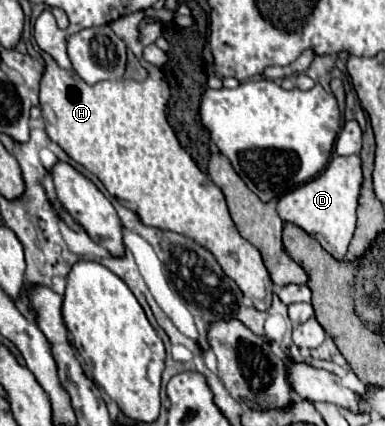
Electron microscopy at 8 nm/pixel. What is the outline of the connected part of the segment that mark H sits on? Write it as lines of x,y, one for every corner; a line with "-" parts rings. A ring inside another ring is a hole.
41,55
41,57
45,59
45,73
41,77
39,103
45,119
45,131
51,137
51,141
61,145
79,165
83,165
87,171
99,177
99,181
105,185
109,195
121,199
121,203
131,211
135,211
145,225
181,233
185,237
195,239
205,249
209,249
223,267
225,275
231,277
237,283
237,287
243,291
247,304
255,305
259,311
267,311
271,307
273,283
263,265
261,253
239,235
229,215
223,191
217,185
209,183
207,175
181,147
173,127
169,125
165,113
169,87
163,79
163,73
159,69
153,69
147,81
143,83
131,79
117,79
117,81
101,81
97,85
87,85
75,71
65,71
57,67
57,63
49,55

